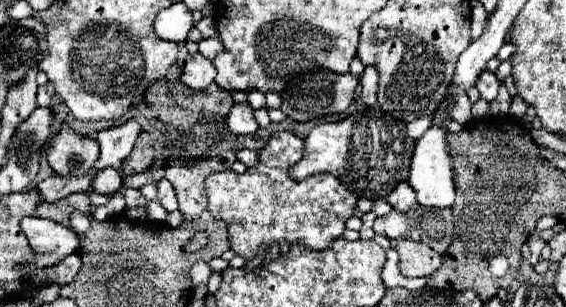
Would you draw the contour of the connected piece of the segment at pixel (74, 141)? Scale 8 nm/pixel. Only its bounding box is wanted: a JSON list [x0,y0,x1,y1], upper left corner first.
[47,122,99,176]

